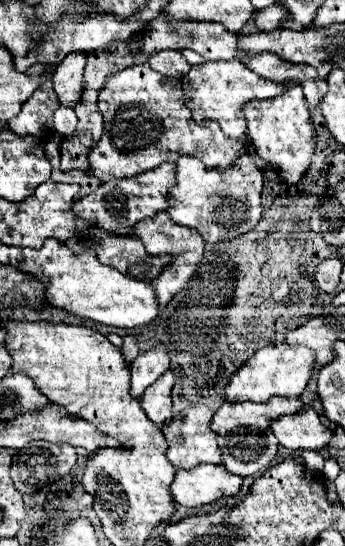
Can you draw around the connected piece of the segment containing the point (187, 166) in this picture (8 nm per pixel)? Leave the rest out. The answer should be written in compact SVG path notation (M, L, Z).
M180 156L176 160L176 184L170 196L174 204L168 206L166 212L172 222L196 228L208 242L230 240L252 230L262 218L262 182L264 176L250 156L244 156L240 164L234 164L224 172L206 170L194 156Z

